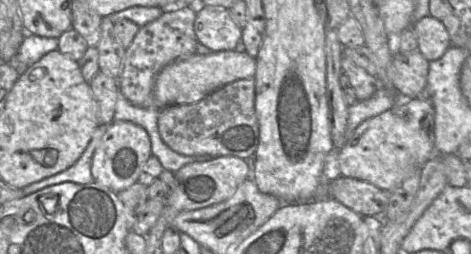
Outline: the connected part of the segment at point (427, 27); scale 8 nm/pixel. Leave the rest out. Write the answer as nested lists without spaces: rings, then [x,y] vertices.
[[[432,16],[423,17],[411,28],[417,38],[418,51],[429,62],[441,58],[452,45],[444,24]]]

